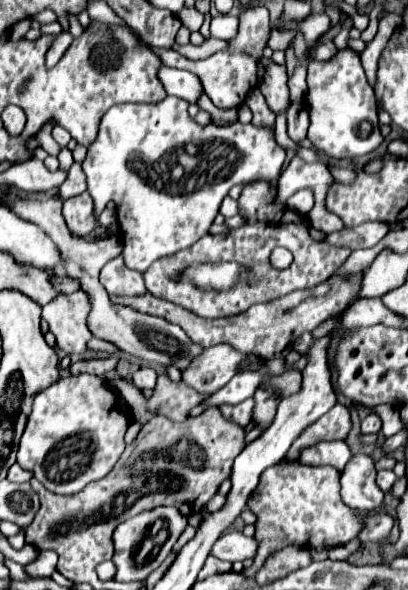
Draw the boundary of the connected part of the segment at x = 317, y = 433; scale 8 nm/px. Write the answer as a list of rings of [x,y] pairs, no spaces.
[[[338,403],[330,409],[330,413],[322,415],[318,421],[314,421],[310,427],[302,431],[302,435],[292,443],[286,459],[298,461],[302,449],[312,447],[314,443],[320,443],[320,441],[346,441],[350,429],[352,429],[350,411]]]

